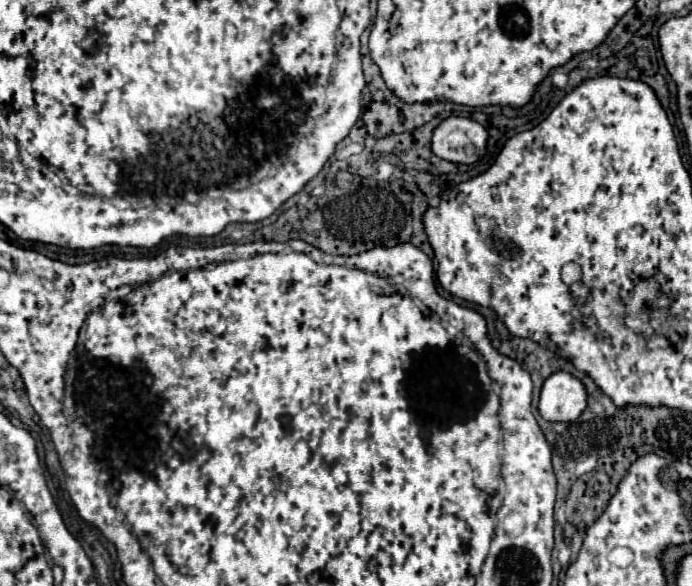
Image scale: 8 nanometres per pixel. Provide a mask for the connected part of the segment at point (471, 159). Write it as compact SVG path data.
M450 117L434 129L432 151L450 163L470 165L488 153L488 131L466 117Z

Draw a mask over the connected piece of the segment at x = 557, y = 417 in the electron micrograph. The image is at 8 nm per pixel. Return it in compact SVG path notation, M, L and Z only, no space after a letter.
M558 371L544 381L538 409L546 421L576 421L586 407L586 387L574 375Z

